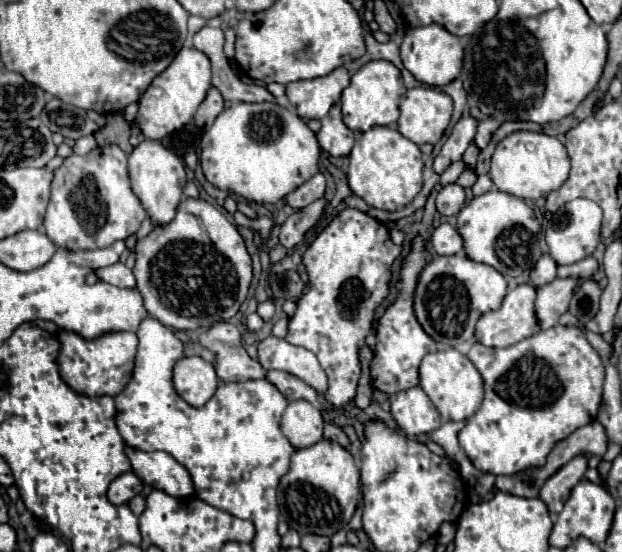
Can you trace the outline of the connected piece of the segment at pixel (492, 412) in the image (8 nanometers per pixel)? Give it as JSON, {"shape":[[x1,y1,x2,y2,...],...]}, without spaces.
{"shape":[[557,324,555,328,541,330,507,348,489,348,481,342,475,342,467,356,483,376,485,398,481,408,465,420,465,428,459,432,459,444,473,466,481,472,509,476,529,466,543,466,547,454,559,440,593,422,597,416,603,394,605,368,599,354,587,342,585,334,575,326]]}

